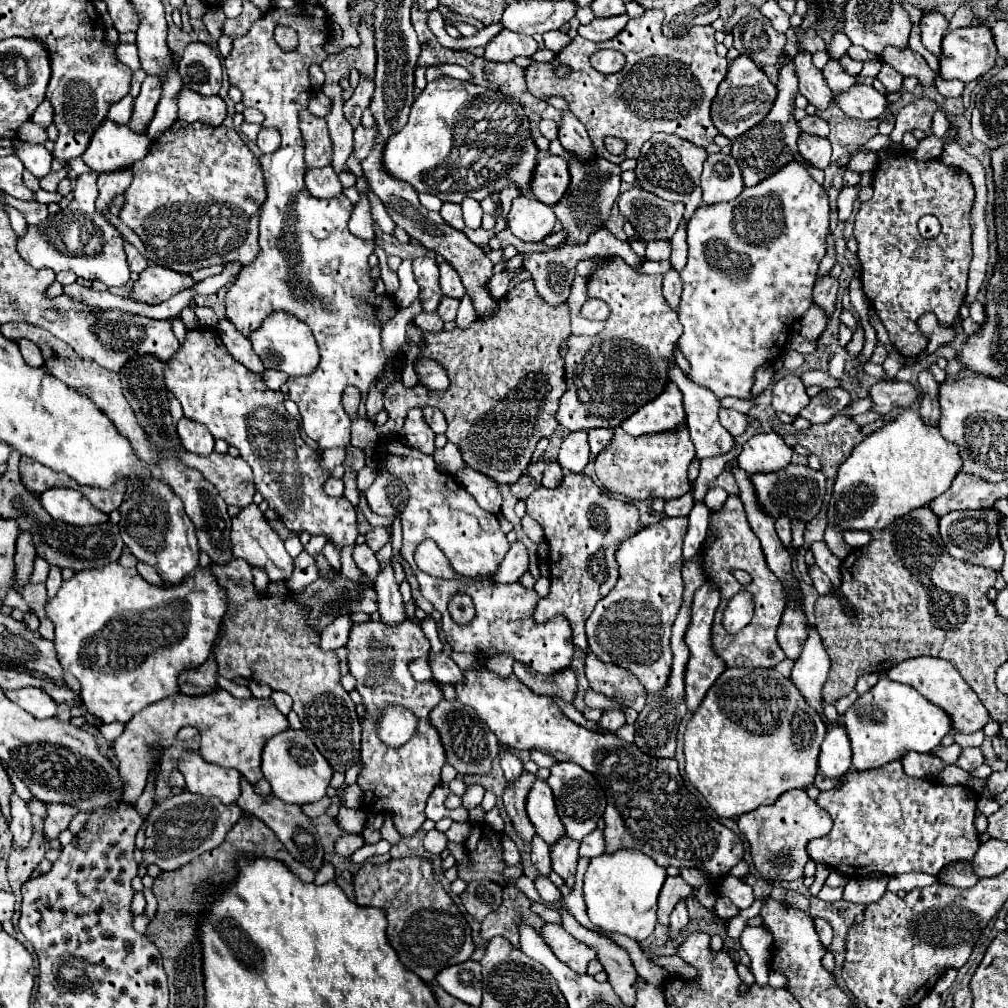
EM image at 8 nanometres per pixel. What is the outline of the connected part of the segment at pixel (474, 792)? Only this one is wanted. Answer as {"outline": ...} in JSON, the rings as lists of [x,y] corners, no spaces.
{"outline":[[[469,785],[469,787],[467,787],[467,793],[463,795],[463,807],[465,807],[467,811],[479,807],[481,801],[483,801],[483,795],[485,795],[485,789],[483,789],[481,785]]]}

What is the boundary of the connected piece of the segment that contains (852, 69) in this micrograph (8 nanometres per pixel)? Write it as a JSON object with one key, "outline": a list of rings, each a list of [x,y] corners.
{"outline":[[[843,55],[843,57],[839,59],[839,63],[841,63],[841,67],[843,67],[849,75],[855,75],[855,77],[859,75],[859,71],[861,71],[861,67],[863,67],[859,61],[853,61],[849,55]]]}

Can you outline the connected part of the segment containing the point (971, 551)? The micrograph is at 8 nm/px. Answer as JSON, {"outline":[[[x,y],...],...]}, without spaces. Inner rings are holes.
{"outline":[[[995,509],[991,511],[953,511],[939,519],[939,535],[945,543],[945,549],[953,559],[961,559],[971,565],[989,567],[1001,571],[1003,567],[1003,549],[997,535],[997,523],[1003,519]]]}

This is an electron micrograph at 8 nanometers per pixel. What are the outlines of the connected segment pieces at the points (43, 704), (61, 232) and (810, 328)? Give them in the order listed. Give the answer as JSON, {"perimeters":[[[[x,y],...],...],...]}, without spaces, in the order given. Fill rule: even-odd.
{"perimeters":[[[[23,687],[23,689],[13,689],[5,693],[13,703],[17,703],[21,709],[31,713],[37,719],[47,719],[57,715],[57,703],[37,687]]],[[[95,173],[79,175],[75,181],[71,203],[65,209],[61,209],[57,215],[49,215],[39,227],[29,227],[25,237],[19,239],[17,251],[21,253],[21,257],[25,257],[25,261],[33,265],[35,269],[49,267],[55,273],[69,269],[77,277],[91,279],[91,281],[97,279],[109,287],[123,287],[129,281],[129,273],[131,273],[127,267],[127,257],[125,257],[125,239],[121,233],[115,235],[115,227],[113,227],[113,235],[109,235],[109,225],[105,225],[103,215],[95,213],[95,203],[93,203],[95,199],[97,199],[97,175]]],[[[811,305],[809,311],[801,317],[801,335],[809,341],[815,341],[821,331],[827,325],[827,317],[825,313],[821,313],[821,309],[817,309],[817,305]]]]}

